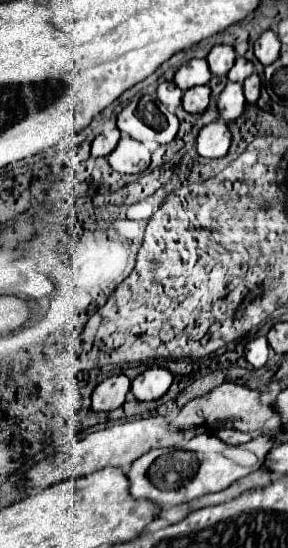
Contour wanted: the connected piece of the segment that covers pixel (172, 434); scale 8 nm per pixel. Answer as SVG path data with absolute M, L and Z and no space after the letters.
M147 417L147 419L139 419L133 423L123 423L123 425L113 425L107 427L103 431L95 431L91 435L87 435L83 441L79 441L69 457L65 461L55 463L55 457L49 457L45 461L39 461L33 469L29 469L29 473L25 475L25 481L21 483L23 487L49 487L53 483L65 481L65 479L75 479L75 477L83 477L89 473L95 473L103 467L125 467L129 463L133 463L135 459L139 459L143 453L151 451L151 449L159 449L159 447L171 447L177 445L179 441L183 441L185 437L193 437L197 433L207 433L207 427L199 427L199 429L189 429L187 433L183 431L173 431L169 429L169 423L165 417Z

